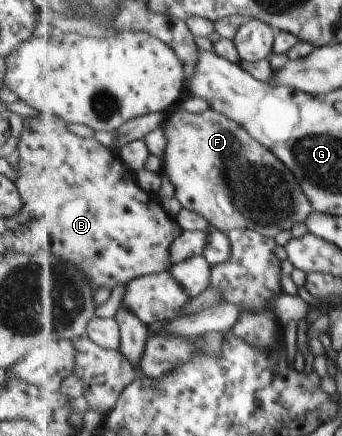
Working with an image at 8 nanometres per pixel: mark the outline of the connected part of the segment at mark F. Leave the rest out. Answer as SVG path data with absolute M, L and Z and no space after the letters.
M184 109L170 111L164 123L168 148L163 169L177 188L177 199L182 207L205 216L212 226L229 234L235 230L255 230L274 238L284 229L294 229L296 223L305 223L314 213L313 204L296 181L290 167L266 145L254 139L240 124L213 109L202 114Z

